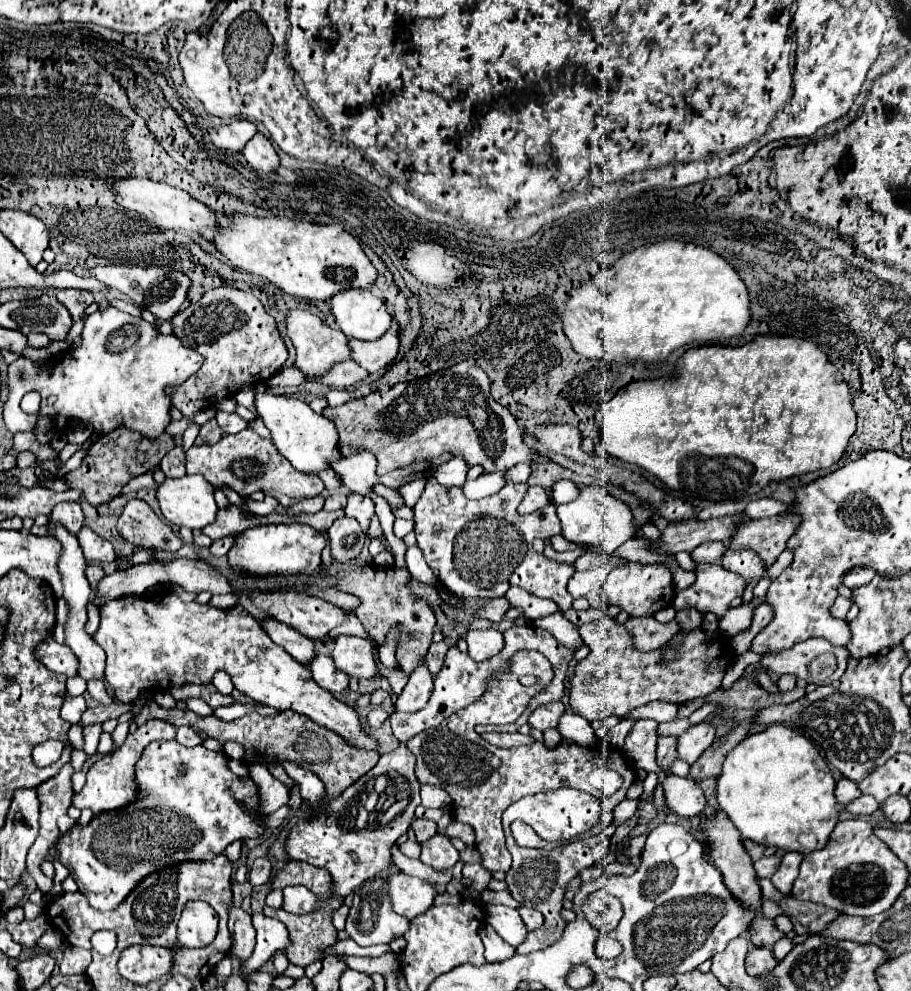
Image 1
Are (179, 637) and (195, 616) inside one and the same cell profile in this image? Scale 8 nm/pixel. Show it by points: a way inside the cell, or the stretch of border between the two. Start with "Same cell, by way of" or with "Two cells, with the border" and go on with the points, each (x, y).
Same cell, by way of (177, 635)

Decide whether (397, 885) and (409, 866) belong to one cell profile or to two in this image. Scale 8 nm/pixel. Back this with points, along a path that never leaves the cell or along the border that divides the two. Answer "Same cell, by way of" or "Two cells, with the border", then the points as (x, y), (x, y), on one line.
Two cells, with the border (398, 871), (406, 875), (411, 875), (412, 877), (418, 879), (424, 879), (424, 881), (430, 882), (431, 884), (439, 888)

